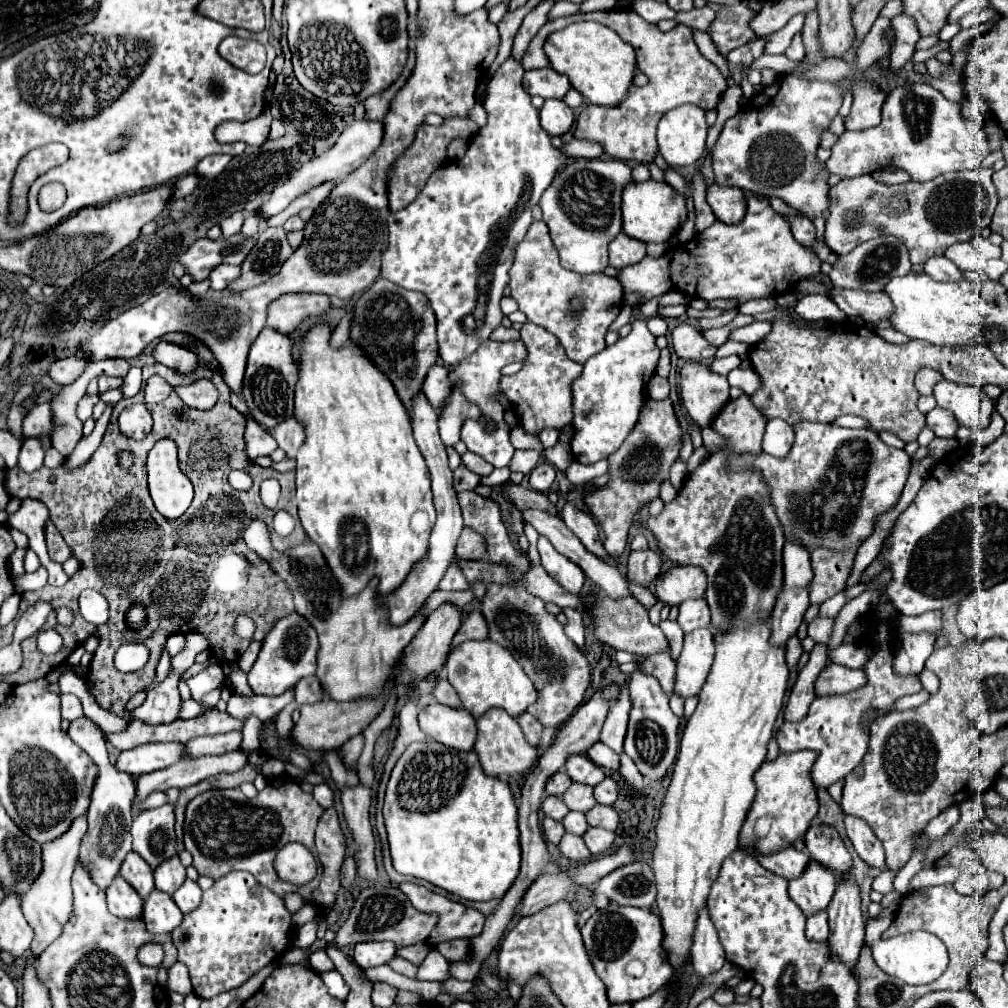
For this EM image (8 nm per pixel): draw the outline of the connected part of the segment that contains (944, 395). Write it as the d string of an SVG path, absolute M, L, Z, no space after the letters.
M942 379L934 387L934 397L938 401L938 407L952 411L960 425L966 425L972 431L986 429L990 425L994 401L982 387L958 385L954 381Z

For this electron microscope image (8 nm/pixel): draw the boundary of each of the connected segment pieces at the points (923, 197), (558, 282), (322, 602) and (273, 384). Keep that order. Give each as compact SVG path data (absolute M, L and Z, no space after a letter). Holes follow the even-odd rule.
M972 169L972 171L952 171L944 173L932 181L908 181L902 185L884 185L878 183L872 175L860 175L852 179L842 179L830 189L830 215L826 219L826 245L836 255L850 253L858 243L864 243L878 235L878 227L896 227L896 235L906 243L912 263L926 263L932 255L944 255L946 247L958 241L970 241L982 227L988 227L998 205L998 191L992 183L992 169ZM932 193L932 219L928 213Z
M534 221L524 241L518 245L516 261L510 269L510 289L512 299L518 303L518 309L526 315L528 323L540 325L556 335L566 349L566 355L576 363L586 363L588 357L606 347L604 335L622 307L622 285L614 277L608 277L604 273L580 275L560 267L556 247L552 245L544 221ZM574 295L580 295L584 299L584 311L578 319L568 317L568 305Z
M310 539L292 547L288 553L278 553L270 545L256 551L292 589L296 613L308 619L318 633L320 651L316 677L320 679L324 695L334 701L376 697L392 673L392 663L420 629L424 617L416 615L406 625L394 627L388 619L386 606L380 603L380 595L376 593L376 577L372 577L372 581L360 593L344 597L340 593L340 583L336 577L332 577L332 571L324 561L324 555Z
M268 327L262 329L250 347L244 383L242 383L242 397L248 405L250 415L268 429L292 417L296 381L298 381L298 367L292 359L292 341L288 339L288 335L282 335L276 329L268 329Z

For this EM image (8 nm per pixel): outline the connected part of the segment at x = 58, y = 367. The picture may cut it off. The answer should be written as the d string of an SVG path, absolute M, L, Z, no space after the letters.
M66 357L66 359L54 361L48 369L48 375L58 385L70 385L82 375L86 365L88 363L84 361L84 357Z

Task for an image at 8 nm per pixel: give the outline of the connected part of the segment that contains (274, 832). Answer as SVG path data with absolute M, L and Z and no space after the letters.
M270 779L266 789L254 799L246 799L240 789L210 789L198 795L186 807L184 821L184 845L192 851L194 867L200 875L218 879L230 871L248 871L262 885L284 897L290 891L300 893L306 903L312 903L312 889L318 887L322 865L318 861L318 875L308 885L292 885L282 881L274 869L276 853L288 843L302 843L310 851L314 847L314 831L324 809L316 803L312 793L304 793L300 783L286 779Z

